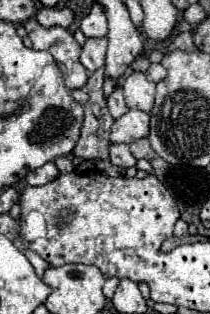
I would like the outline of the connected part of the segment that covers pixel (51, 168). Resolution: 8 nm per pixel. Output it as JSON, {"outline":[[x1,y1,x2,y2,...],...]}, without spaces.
{"outline":[[48,162,36,170,32,170,28,176,26,176,26,182,30,186,42,186,42,184,48,184,52,180,56,180,60,176,60,170,56,168,54,162]]}

